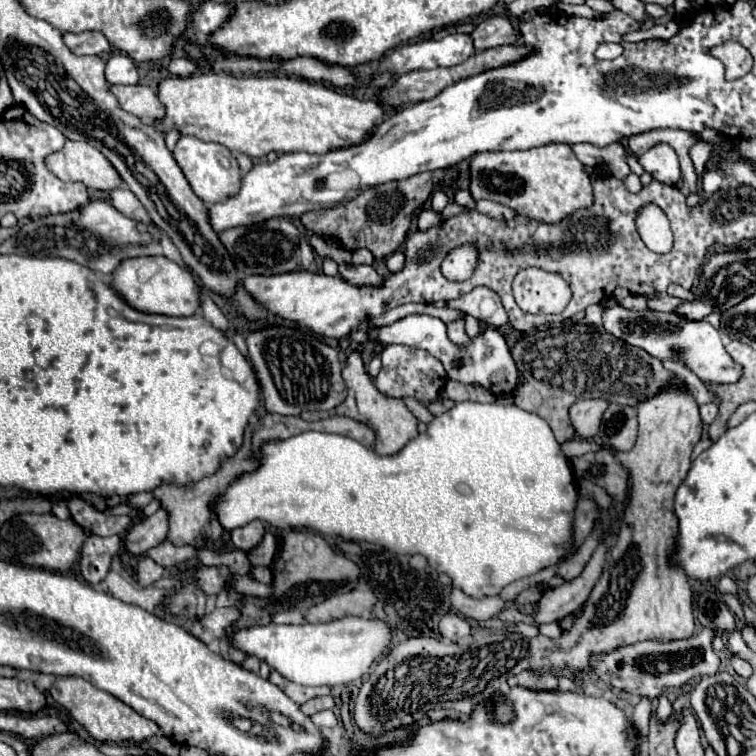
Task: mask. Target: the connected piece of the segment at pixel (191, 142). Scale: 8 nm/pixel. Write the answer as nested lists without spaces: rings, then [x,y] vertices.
[[[182,136],[172,154],[178,166],[182,168],[184,176],[188,178],[194,194],[200,200],[204,200],[206,206],[214,206],[214,202],[224,202],[226,198],[230,198],[230,194],[238,194],[238,182],[242,182],[242,172],[238,160],[226,146],[214,142],[202,142],[194,136]]]

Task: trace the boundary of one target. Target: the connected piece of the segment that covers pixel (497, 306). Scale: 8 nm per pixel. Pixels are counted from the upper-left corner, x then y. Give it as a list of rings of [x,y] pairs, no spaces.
[[[476,286],[472,292],[460,296],[458,300],[446,302],[446,306],[462,310],[464,314],[470,314],[470,316],[478,318],[480,322],[486,322],[496,328],[500,328],[508,322],[508,316],[500,302],[498,292],[494,292],[492,288],[486,288],[486,286]]]

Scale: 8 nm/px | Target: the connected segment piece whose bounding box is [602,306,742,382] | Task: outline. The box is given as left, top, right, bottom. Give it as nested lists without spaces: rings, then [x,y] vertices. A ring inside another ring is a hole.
[[[612,306],[602,314],[604,330],[616,338],[646,350],[660,360],[674,360],[686,364],[700,380],[708,382],[736,382],[742,374],[740,366],[732,362],[724,350],[720,332],[708,320],[690,320],[672,312],[654,310],[626,310],[624,306]]]

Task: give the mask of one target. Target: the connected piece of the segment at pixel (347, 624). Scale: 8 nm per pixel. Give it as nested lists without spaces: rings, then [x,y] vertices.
[[[344,616],[326,624],[298,624],[298,626],[256,626],[256,628],[244,628],[240,632],[232,634],[232,642],[236,648],[240,648],[246,654],[258,656],[260,660],[266,660],[270,668],[278,670],[284,678],[302,684],[302,686],[340,686],[350,684],[354,680],[360,680],[374,660],[382,656],[382,652],[390,646],[394,636],[392,626],[386,620],[380,618],[360,618],[360,616]]]

